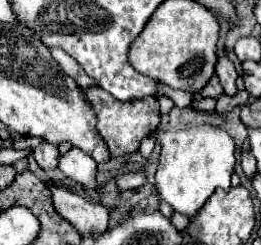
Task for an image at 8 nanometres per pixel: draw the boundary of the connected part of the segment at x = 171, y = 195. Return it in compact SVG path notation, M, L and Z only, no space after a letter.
M195 125L181 131L157 131L161 143L161 157L157 167L157 193L161 201L167 201L175 211L195 217L203 203L217 191L229 191L233 165L235 165L235 141L217 125Z

